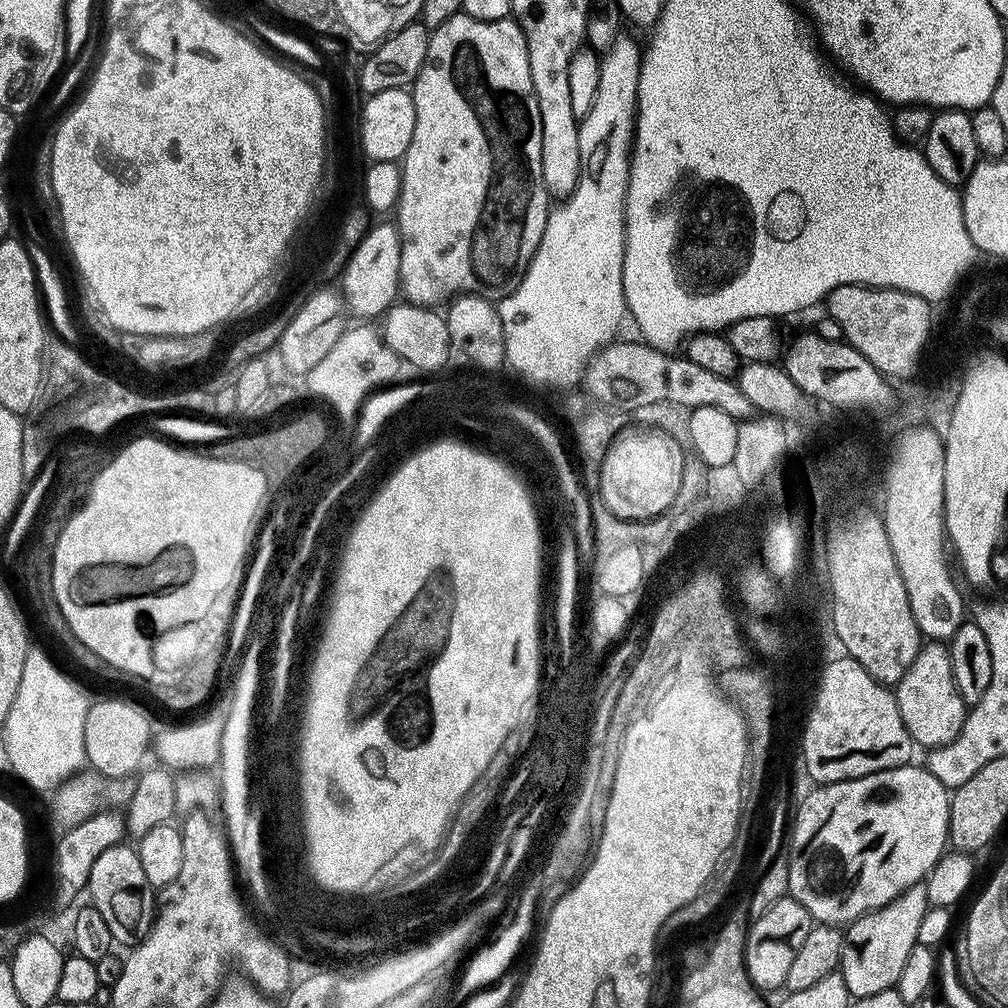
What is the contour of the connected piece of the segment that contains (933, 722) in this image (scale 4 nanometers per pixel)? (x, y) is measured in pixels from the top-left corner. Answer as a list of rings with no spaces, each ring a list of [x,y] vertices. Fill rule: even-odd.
[[[921,643],[914,662],[910,662],[906,674],[902,674],[902,678],[895,684],[894,695],[898,702],[898,710],[902,714],[902,722],[906,722],[906,730],[919,747],[921,744],[924,750],[941,748],[943,744],[949,744],[954,742],[954,738],[958,738],[964,725],[966,705],[955,684],[954,672],[951,670],[951,654],[947,643]]]

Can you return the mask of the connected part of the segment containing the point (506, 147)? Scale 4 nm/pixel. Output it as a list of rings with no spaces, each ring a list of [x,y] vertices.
[[[467,14],[450,17],[429,35],[426,62],[410,91],[416,107],[416,121],[410,146],[402,157],[400,199],[396,201],[394,209],[394,224],[399,229],[401,240],[399,291],[407,303],[419,304],[422,308],[440,306],[436,305],[440,303],[443,305],[461,294],[483,296],[486,300],[499,302],[504,296],[509,296],[523,278],[532,255],[542,242],[550,211],[550,193],[542,178],[542,118],[538,114],[538,98],[534,94],[534,82],[530,78],[530,54],[524,31],[512,18],[479,20]]]

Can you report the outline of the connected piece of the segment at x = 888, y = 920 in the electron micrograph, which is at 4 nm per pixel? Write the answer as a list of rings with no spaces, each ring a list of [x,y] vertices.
[[[924,881],[915,883],[898,898],[880,908],[867,912],[845,929],[839,971],[846,980],[846,988],[853,999],[864,999],[895,987],[898,975],[906,964],[910,950],[918,943],[918,929],[930,909]]]

